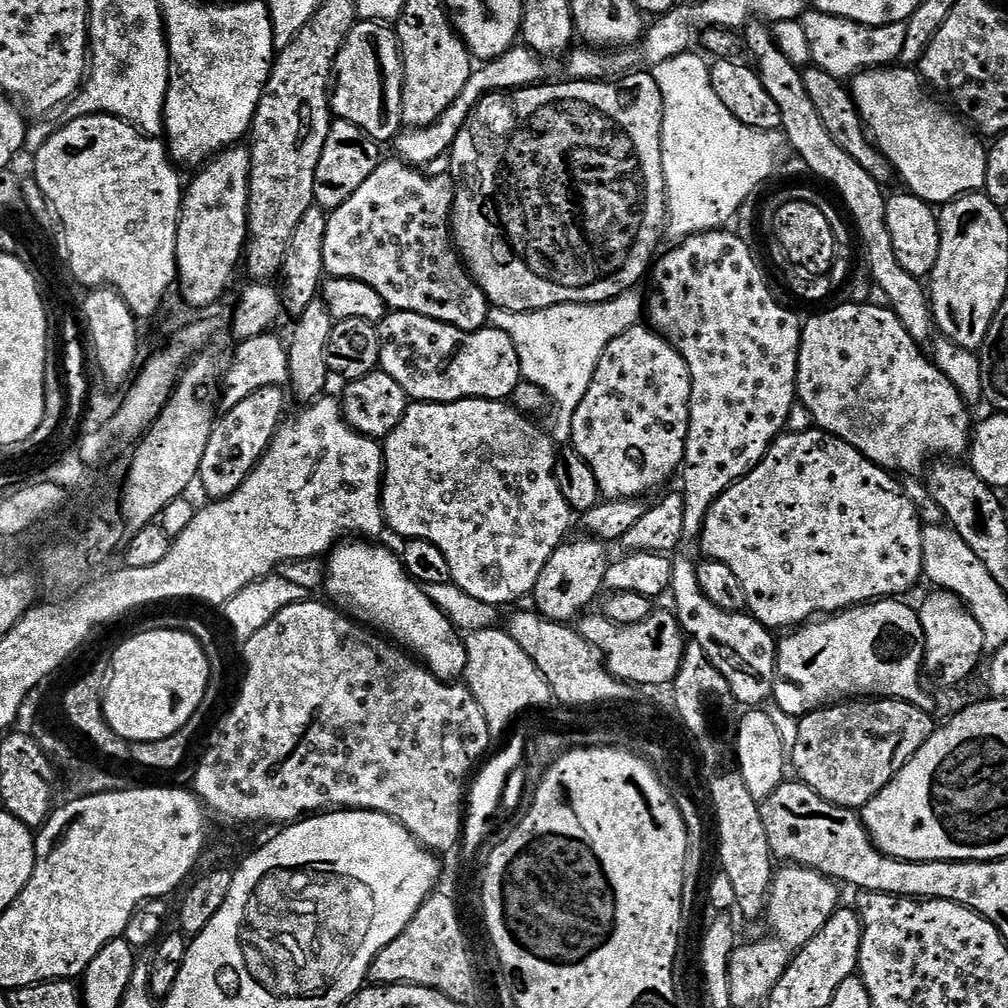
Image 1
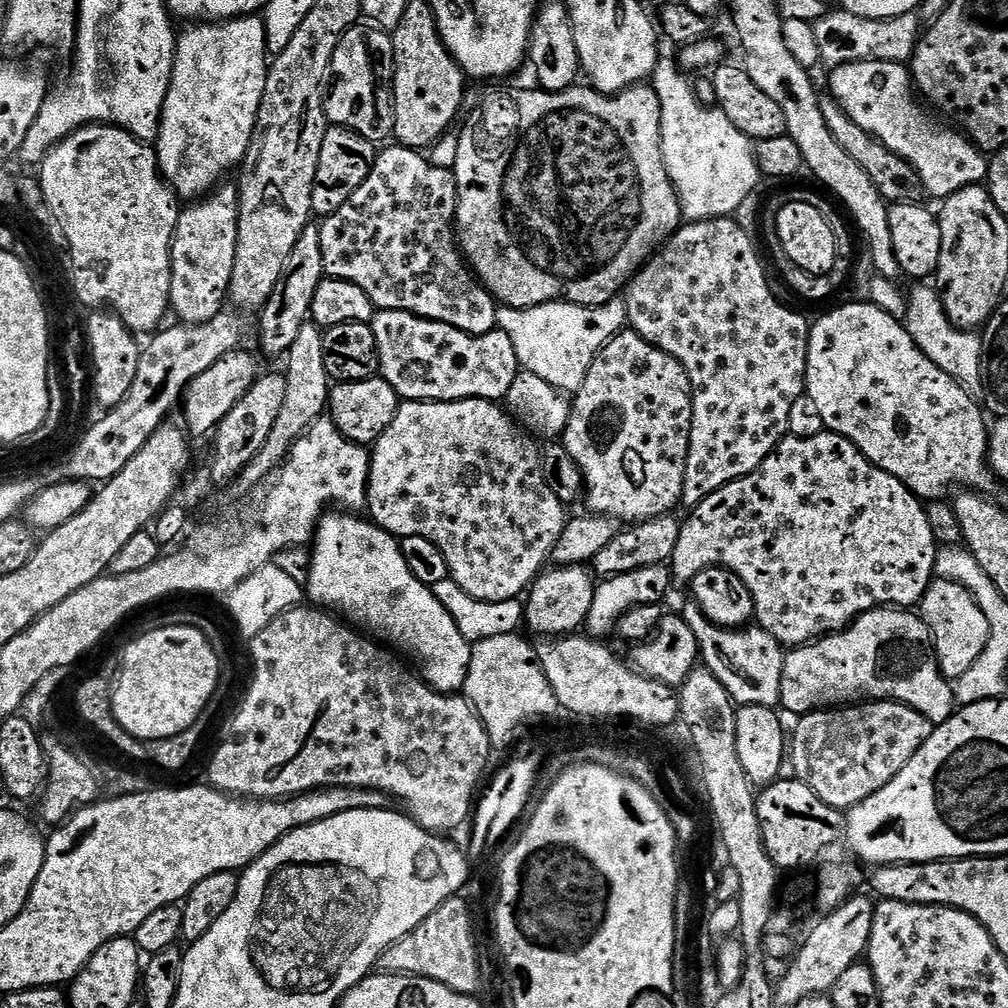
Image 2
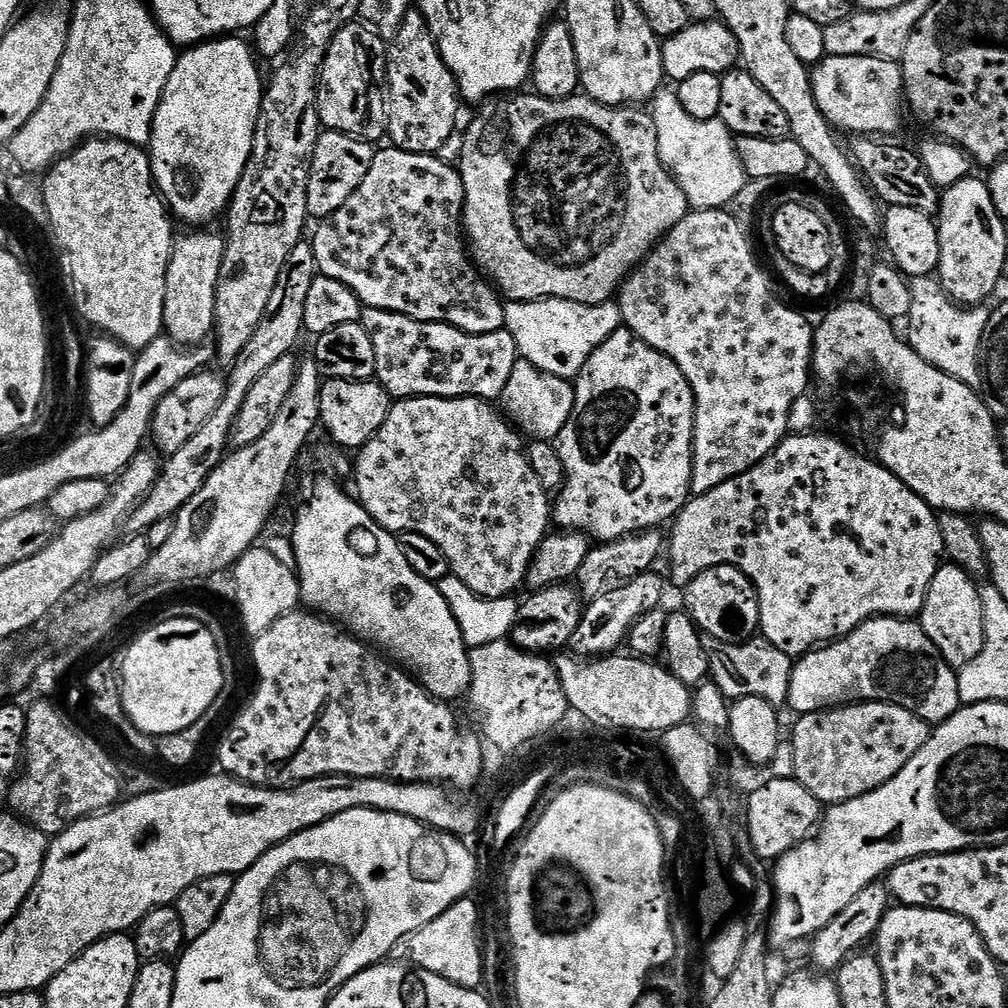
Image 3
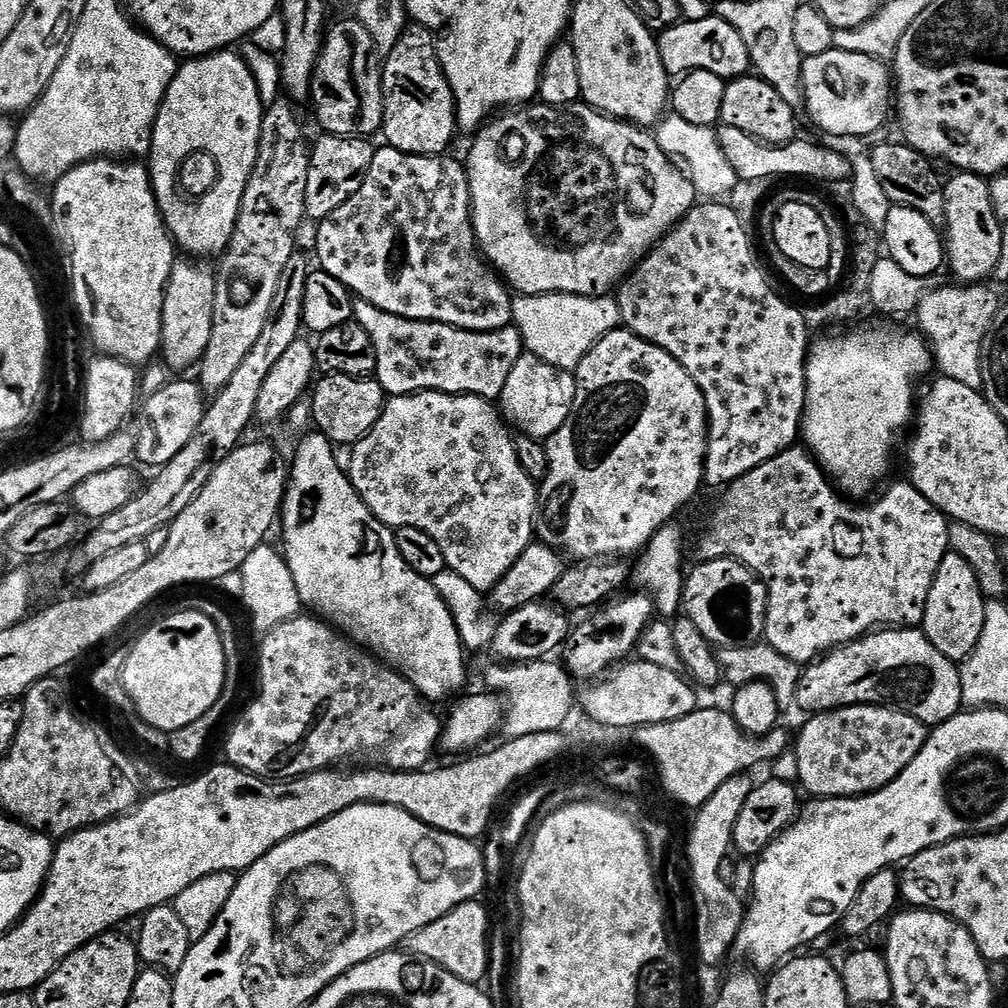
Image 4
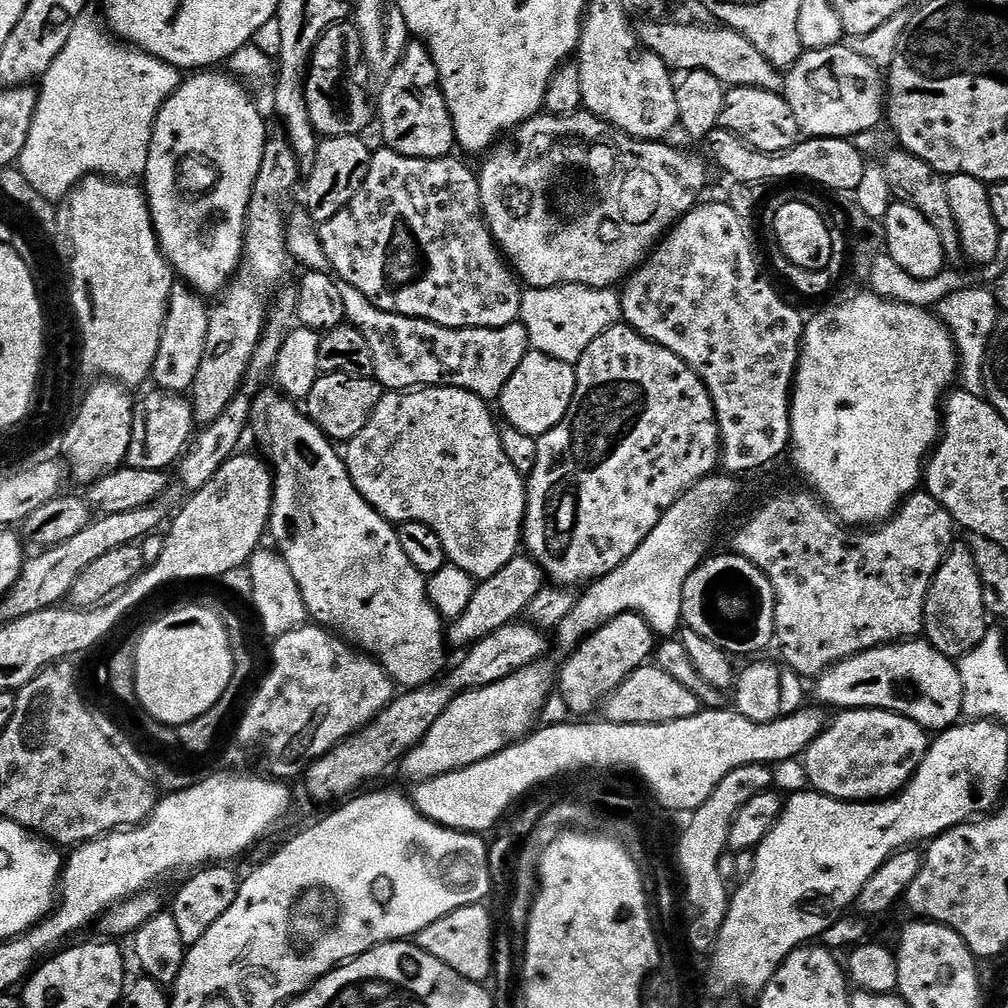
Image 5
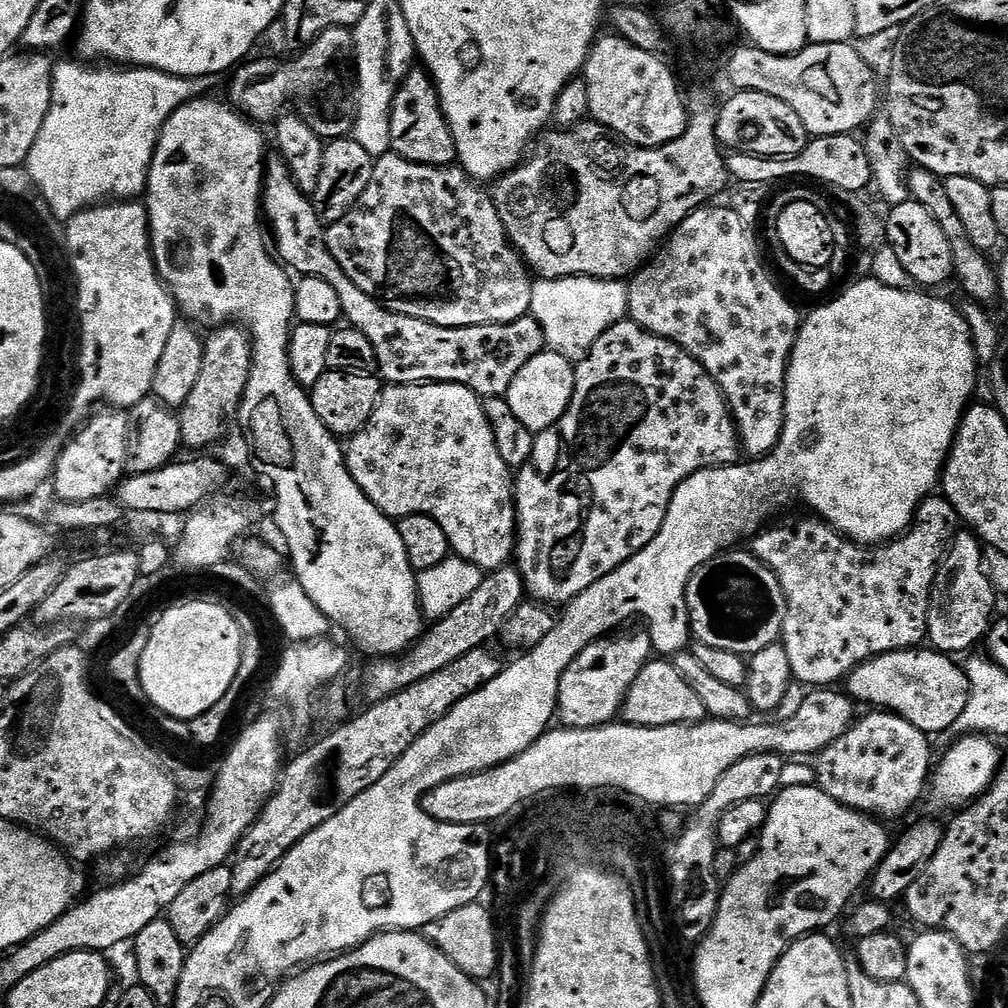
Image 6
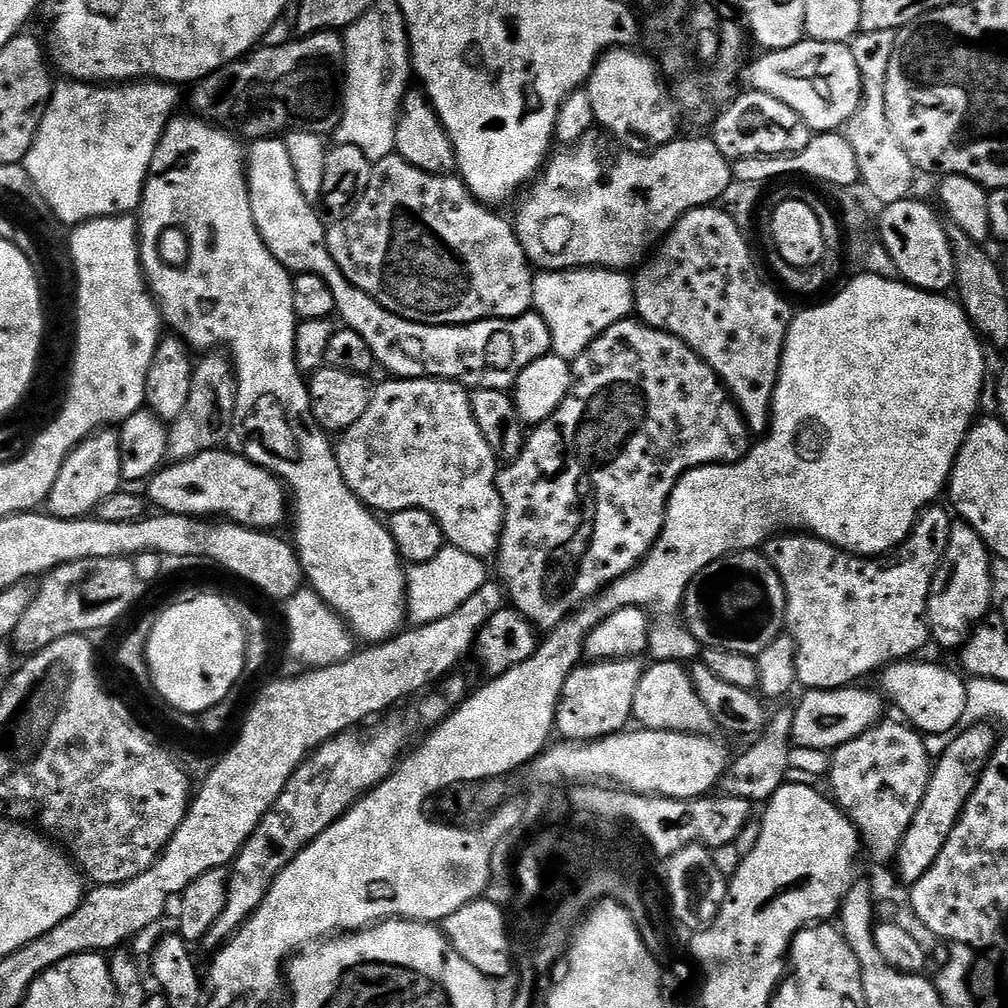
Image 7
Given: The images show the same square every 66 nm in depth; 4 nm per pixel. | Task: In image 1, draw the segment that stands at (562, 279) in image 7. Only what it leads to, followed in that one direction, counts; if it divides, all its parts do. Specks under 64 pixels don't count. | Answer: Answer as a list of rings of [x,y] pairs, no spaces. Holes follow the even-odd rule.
[[[633,290],[597,304],[559,304],[533,312],[491,309],[491,327],[506,333],[514,342],[514,350],[518,350],[521,377],[540,387],[549,401],[561,408],[560,417],[550,432],[557,445],[564,446],[571,441],[572,415],[578,410],[578,402],[586,398],[586,390],[590,390],[594,370],[606,346],[610,346],[618,334],[626,334],[626,330],[641,323],[646,300],[638,293]]]

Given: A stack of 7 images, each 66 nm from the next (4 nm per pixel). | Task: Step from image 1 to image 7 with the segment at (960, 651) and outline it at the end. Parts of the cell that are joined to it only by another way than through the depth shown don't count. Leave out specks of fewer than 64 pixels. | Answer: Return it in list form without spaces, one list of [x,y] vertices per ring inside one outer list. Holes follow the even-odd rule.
[[[953,523],[950,542],[940,559],[940,569],[932,579],[928,595],[928,630],[935,643],[937,640],[944,648],[959,649],[973,629],[985,619],[983,616],[987,614],[988,607],[994,604],[992,562],[993,557],[984,539],[970,525]]]

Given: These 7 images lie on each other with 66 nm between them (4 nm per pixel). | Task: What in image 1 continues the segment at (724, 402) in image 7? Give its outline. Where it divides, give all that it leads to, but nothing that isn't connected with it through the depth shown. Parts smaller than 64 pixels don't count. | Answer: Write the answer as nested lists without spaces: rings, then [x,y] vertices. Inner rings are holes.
[[[643,323],[635,324],[630,330],[626,330],[626,334],[618,334],[618,338],[614,338],[614,342],[610,342],[610,346],[606,346],[606,350],[594,370],[590,390],[586,390],[586,398],[582,398],[582,402],[578,402],[578,410],[572,415],[572,438],[570,444],[571,447],[576,449],[576,453],[590,466],[590,470],[594,470],[594,478],[598,478],[601,493],[607,499],[634,500],[647,497],[647,492],[652,492],[655,488],[662,487],[675,472],[677,475],[681,471],[684,463],[684,447],[688,437],[691,389],[690,370],[686,366],[682,354],[678,354],[678,350],[674,348],[670,341],[665,340],[659,332],[651,327],[645,326]]]

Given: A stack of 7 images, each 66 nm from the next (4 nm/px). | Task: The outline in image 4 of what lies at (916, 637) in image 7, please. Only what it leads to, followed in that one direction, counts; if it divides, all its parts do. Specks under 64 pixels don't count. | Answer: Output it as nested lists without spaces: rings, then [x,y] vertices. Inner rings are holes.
[[[793,446],[782,450],[774,458],[762,462],[754,470],[750,470],[742,478],[727,485],[719,493],[720,501],[712,508],[700,537],[696,540],[696,552],[701,561],[705,560],[737,560],[739,564],[745,564],[761,582],[768,586],[768,605],[766,606],[766,630],[763,643],[768,644],[782,658],[790,658],[790,662],[801,666],[807,666],[825,656],[829,652],[835,652],[843,648],[845,644],[852,644],[855,640],[861,640],[877,630],[887,629],[889,626],[903,626],[914,628],[923,625],[926,614],[926,598],[930,598],[930,586],[932,579],[938,574],[938,566],[942,566],[942,558],[950,550],[948,547],[947,516],[925,498],[923,494],[913,486],[911,482],[904,484],[892,484],[873,504],[851,504],[851,499],[845,498],[838,491],[835,483],[827,472],[821,468],[815,456],[804,446]]]

